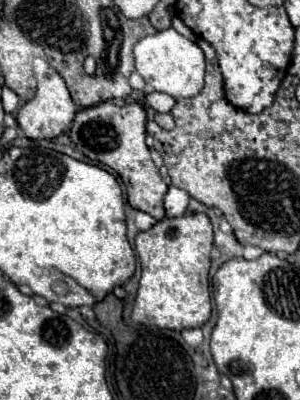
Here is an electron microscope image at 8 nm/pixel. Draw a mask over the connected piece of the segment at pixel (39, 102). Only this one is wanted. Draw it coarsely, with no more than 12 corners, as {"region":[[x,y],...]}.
{"region":[[35,60],[37,94],[17,110],[29,140],[53,140],[77,108],[63,78]]}

